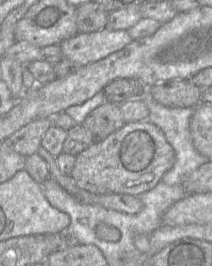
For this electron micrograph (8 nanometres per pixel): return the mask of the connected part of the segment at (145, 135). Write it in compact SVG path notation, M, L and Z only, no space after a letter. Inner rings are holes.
M144 120L125 123L121 128L108 135L105 139L94 141L88 148L75 156L75 164L70 173L70 176L80 188L85 189L94 194L128 194L138 197L139 195L151 190L160 181L162 181L163 176L173 167L174 163L175 151L166 140L163 131L149 120Z

